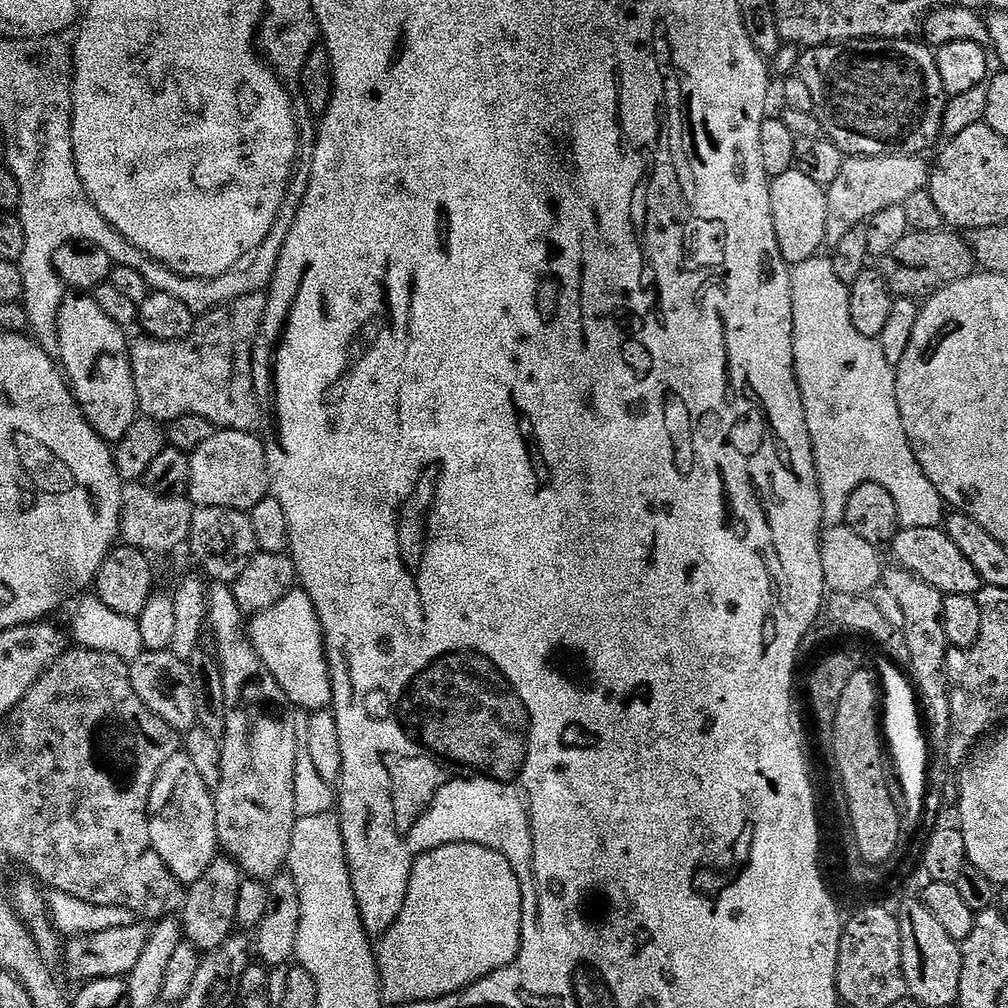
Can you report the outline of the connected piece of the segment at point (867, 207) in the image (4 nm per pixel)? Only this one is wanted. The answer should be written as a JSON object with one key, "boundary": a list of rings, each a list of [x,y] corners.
{"boundary":[[[903,150],[883,154],[856,154],[845,159],[842,174],[827,185],[828,234],[833,241],[840,240],[851,228],[861,227],[886,206],[907,205],[911,196],[927,189],[930,184],[930,164],[923,155],[907,156]]]}

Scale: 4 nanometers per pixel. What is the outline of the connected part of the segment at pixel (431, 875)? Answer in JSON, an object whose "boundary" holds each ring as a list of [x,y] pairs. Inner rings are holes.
{"boundary":[[[458,842],[443,844],[417,856],[402,914],[398,914],[394,926],[379,937],[375,949],[385,1005],[415,1006],[419,1000],[437,1000],[439,996],[461,992],[513,964],[520,953],[523,897],[515,866],[493,848],[474,842]]]}

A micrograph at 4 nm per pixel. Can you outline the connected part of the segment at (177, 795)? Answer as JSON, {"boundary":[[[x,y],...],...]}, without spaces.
{"boundary":[[[177,754],[162,766],[158,778],[154,782],[154,790],[150,794],[148,803],[148,825],[150,826],[150,838],[156,852],[173,873],[177,880],[185,886],[191,886],[206,874],[206,870],[212,861],[218,856],[218,837],[216,834],[216,801],[213,789],[206,786],[198,766],[187,754]]]}

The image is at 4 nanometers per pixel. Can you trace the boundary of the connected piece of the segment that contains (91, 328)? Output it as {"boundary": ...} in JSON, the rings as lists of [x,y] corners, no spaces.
{"boundary":[[[84,290],[65,291],[64,301],[58,310],[57,342],[60,344],[58,360],[70,381],[72,395],[76,397],[90,426],[104,440],[119,442],[128,433],[130,426],[134,426],[140,412],[132,373],[130,340],[129,337],[124,337],[125,329],[116,324],[116,318],[112,316],[111,311],[105,305],[103,308],[92,296],[95,295]]]}

